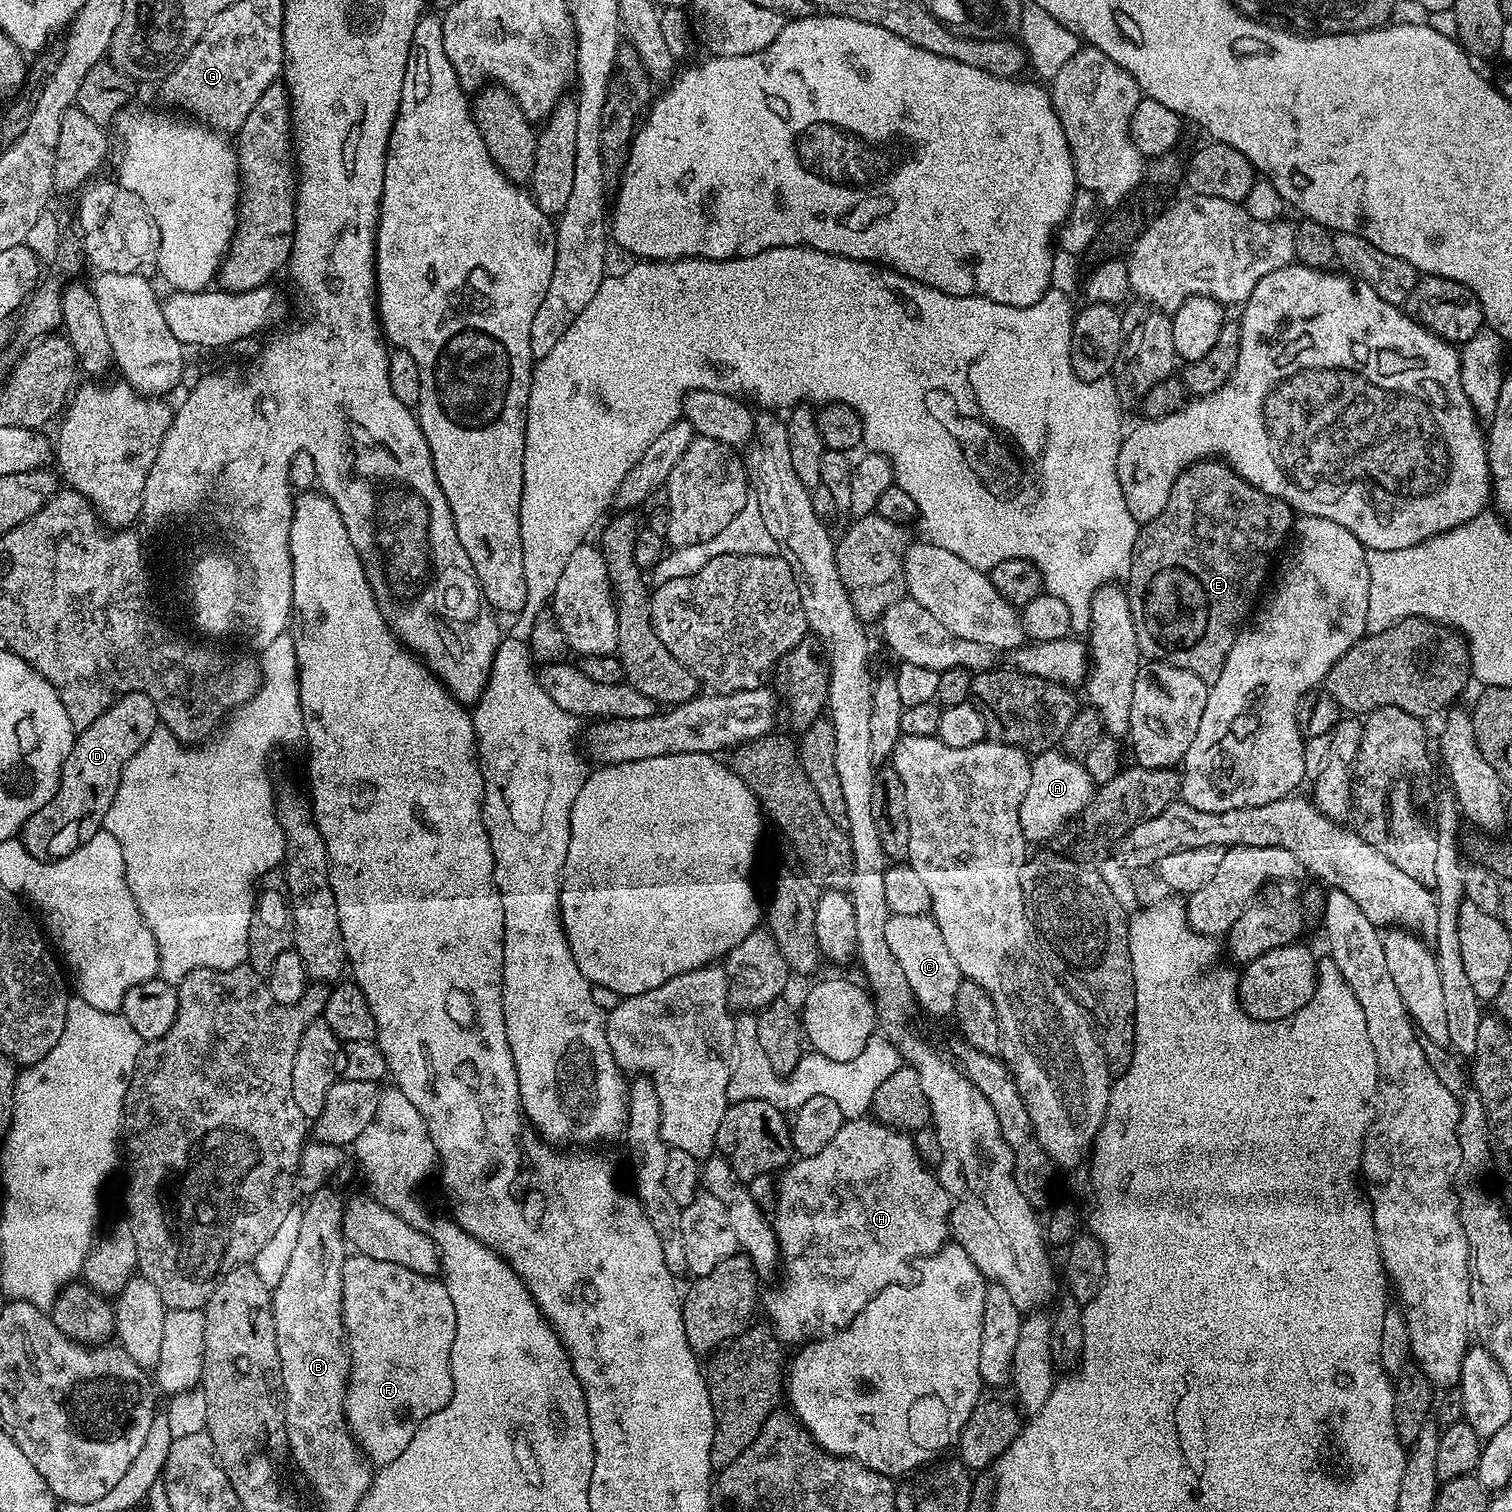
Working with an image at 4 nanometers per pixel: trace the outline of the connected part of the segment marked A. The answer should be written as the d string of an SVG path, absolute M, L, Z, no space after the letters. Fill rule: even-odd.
M1045 750L1032 760L1030 786L1020 807L1020 825L1025 841L1040 844L1048 840L1067 820L1075 821L1092 801L1094 785L1090 774L1079 759L1071 760L1060 750Z

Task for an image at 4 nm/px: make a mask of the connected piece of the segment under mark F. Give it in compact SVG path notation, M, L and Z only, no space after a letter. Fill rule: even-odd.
M359 1254L349 1255L342 1266L342 1300L344 1302L344 1334L348 1338L348 1357L352 1359L352 1368L348 1371L348 1390L344 1399L344 1416L348 1419L348 1429L360 1446L360 1451L373 1465L383 1466L394 1462L406 1446L410 1446L410 1438L418 1434L418 1430L438 1410L442 1410L450 1402L454 1382L450 1370L450 1350L454 1346L456 1334L456 1314L454 1302L450 1302L448 1288L443 1279L436 1276L423 1276L414 1270L406 1270L406 1266L398 1266L394 1262L378 1262L378 1258L370 1258Z

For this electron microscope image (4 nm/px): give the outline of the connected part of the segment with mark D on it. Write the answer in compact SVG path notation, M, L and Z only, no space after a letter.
M127 692L101 716L94 718L90 726L79 729L74 746L62 766L60 785L54 798L33 814L18 833L24 849L45 862L60 860L94 838L94 834L103 829L106 810L110 810L110 802L114 802L126 762L135 752L142 750L142 742L150 738L157 726L154 702L141 692Z

